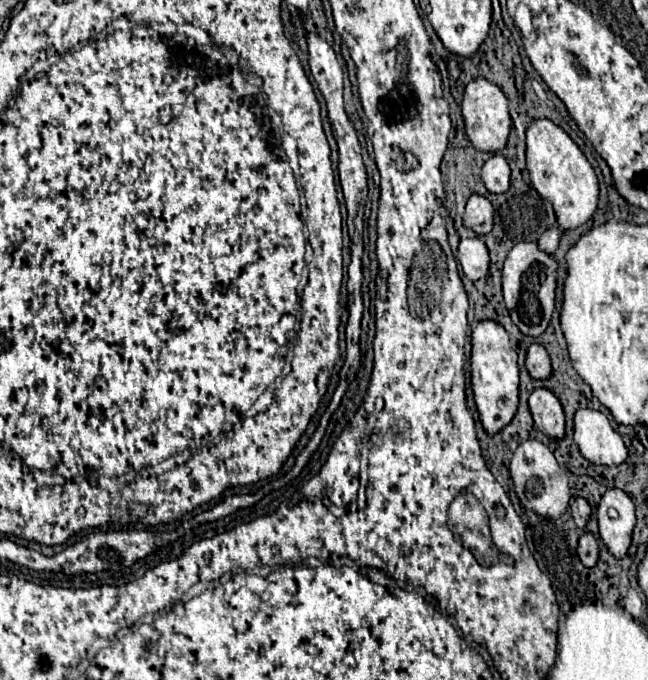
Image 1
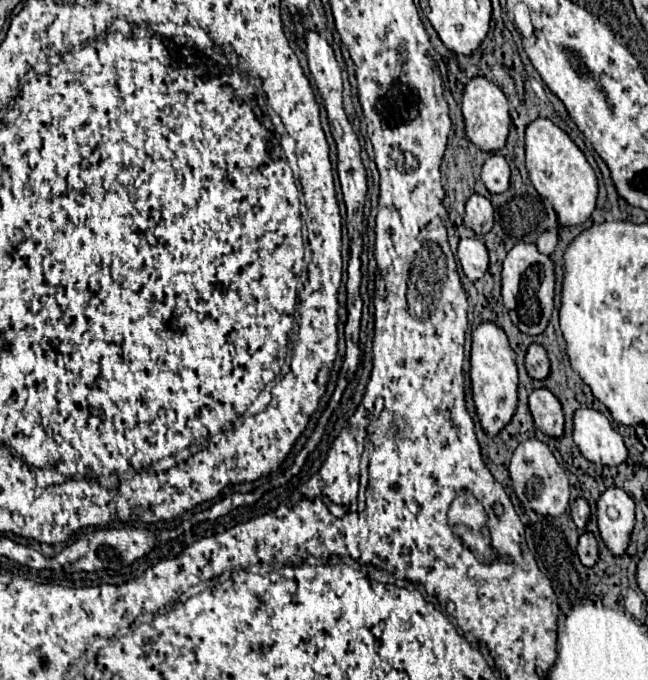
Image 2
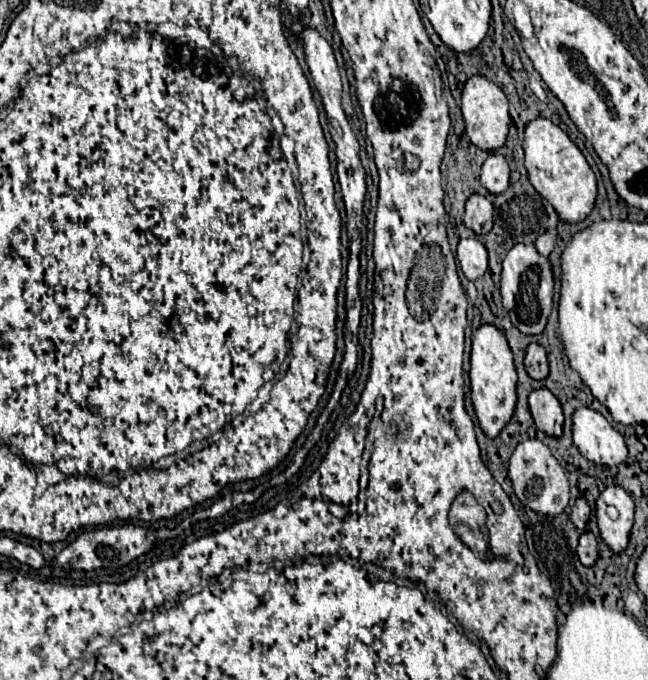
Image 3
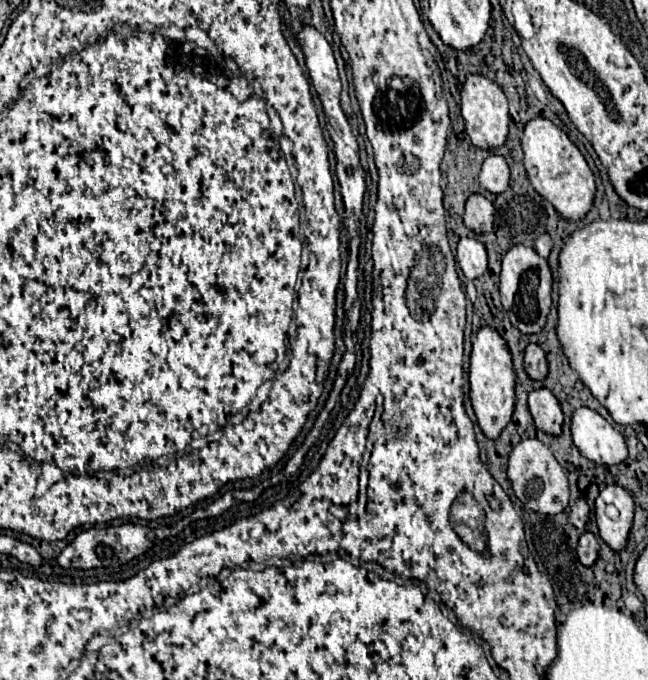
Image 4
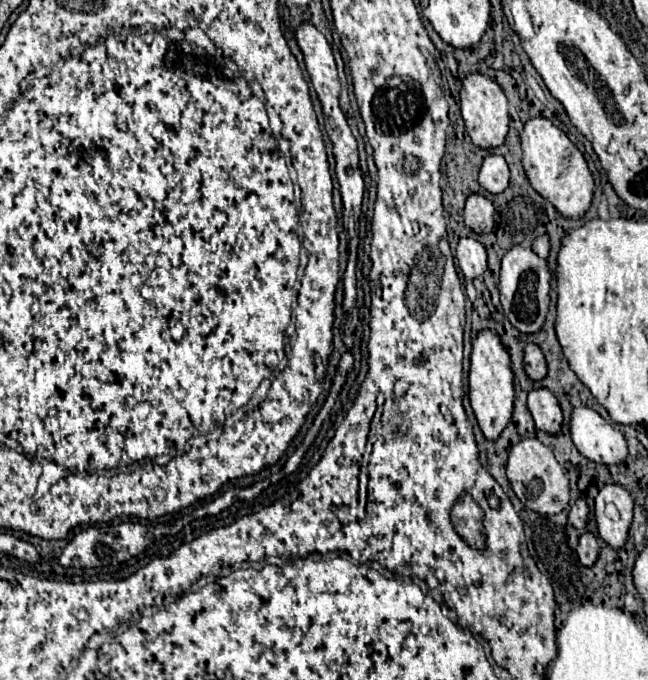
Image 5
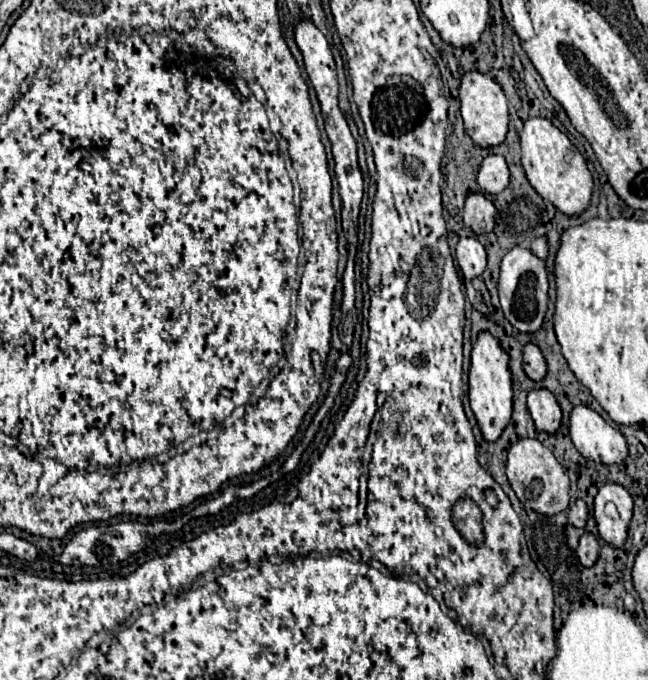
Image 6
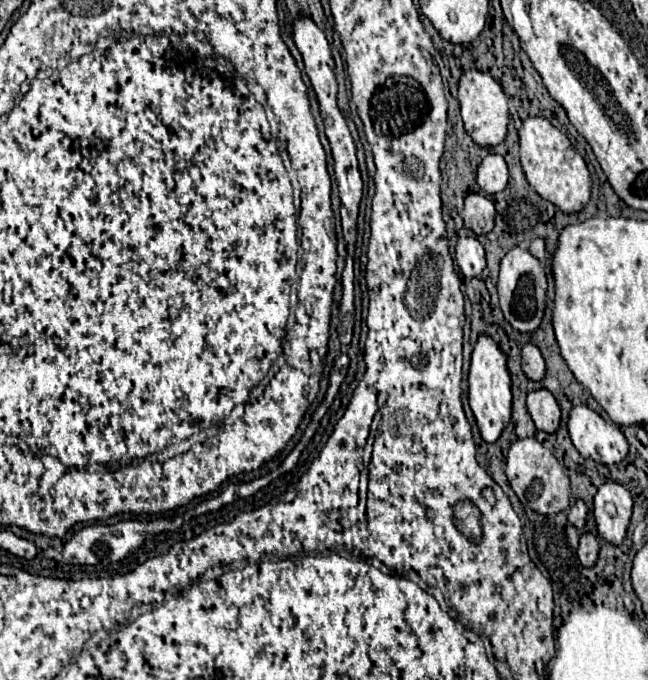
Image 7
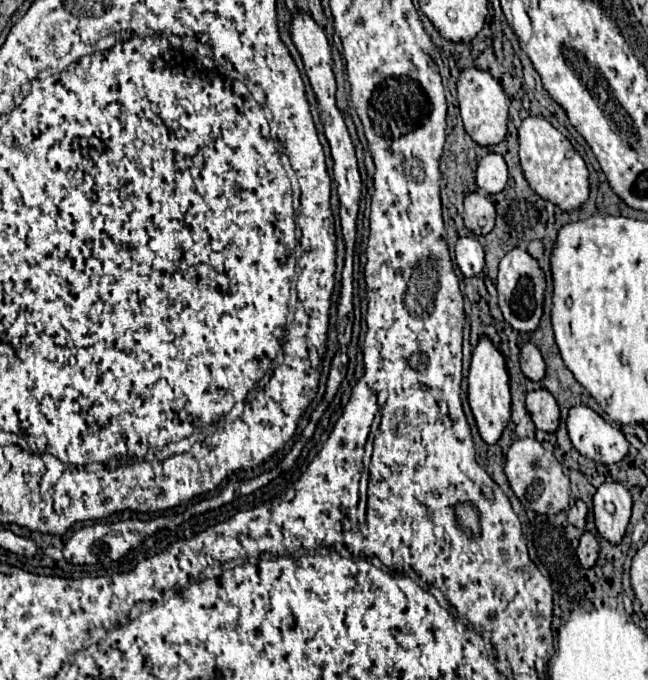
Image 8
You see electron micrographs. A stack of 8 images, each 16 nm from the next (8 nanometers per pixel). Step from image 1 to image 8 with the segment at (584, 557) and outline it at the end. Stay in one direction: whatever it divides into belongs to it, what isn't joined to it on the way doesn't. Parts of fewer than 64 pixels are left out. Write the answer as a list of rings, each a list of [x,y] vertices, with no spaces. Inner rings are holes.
[[[584,532],[580,538],[580,546],[578,546],[576,554],[578,554],[578,560],[584,568],[592,568],[596,564],[596,558],[598,558],[598,540],[590,532]]]

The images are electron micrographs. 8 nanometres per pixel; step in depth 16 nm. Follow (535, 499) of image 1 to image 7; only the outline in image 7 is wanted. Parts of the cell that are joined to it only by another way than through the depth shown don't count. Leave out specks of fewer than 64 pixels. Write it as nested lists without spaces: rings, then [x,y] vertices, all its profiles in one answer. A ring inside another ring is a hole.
[[[522,438],[516,440],[506,456],[506,468],[504,468],[508,482],[522,502],[524,508],[530,508],[538,514],[558,514],[568,508],[568,496],[570,496],[570,480],[562,470],[562,464],[554,458],[554,454],[544,448],[534,438]]]

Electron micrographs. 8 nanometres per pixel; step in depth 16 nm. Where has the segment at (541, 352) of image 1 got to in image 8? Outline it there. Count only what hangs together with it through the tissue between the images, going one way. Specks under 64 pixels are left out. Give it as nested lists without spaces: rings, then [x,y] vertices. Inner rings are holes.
[[[526,342],[520,350],[520,368],[522,368],[522,374],[528,378],[528,380],[542,380],[544,378],[544,360],[542,360],[542,354],[540,350]]]

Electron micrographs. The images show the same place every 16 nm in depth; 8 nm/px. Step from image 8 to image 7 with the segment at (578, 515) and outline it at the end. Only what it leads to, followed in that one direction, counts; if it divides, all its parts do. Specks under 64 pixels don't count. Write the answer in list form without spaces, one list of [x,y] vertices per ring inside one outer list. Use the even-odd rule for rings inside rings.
[[[576,500],[576,504],[568,510],[568,522],[572,524],[572,526],[576,526],[576,528],[584,528],[584,524],[586,524],[586,514],[588,514],[588,508],[586,508],[586,504],[582,502],[582,500]]]

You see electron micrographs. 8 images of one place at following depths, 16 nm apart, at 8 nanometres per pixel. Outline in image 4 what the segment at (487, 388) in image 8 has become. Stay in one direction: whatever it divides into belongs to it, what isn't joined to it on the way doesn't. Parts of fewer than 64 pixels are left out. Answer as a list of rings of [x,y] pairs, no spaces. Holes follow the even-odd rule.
[[[482,328],[472,340],[472,358],[470,358],[470,402],[476,414],[476,420],[486,438],[496,440],[500,432],[512,418],[514,412],[514,380],[512,356],[506,348],[502,336],[492,328]]]

